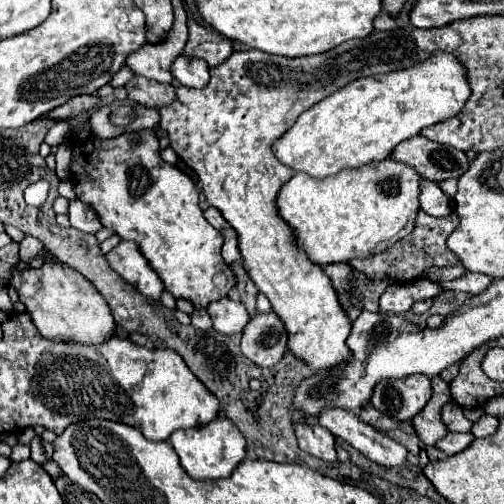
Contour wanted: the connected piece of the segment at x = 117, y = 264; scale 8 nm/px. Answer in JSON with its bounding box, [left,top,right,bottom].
[106,242,164,300]

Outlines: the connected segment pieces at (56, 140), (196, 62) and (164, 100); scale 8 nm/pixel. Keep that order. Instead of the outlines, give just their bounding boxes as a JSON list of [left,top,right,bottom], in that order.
[[46,122,70,146],[172,54,210,88],[126,76,176,108]]

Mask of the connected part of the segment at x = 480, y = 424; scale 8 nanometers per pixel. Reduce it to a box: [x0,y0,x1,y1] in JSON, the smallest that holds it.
[472,414,498,438]

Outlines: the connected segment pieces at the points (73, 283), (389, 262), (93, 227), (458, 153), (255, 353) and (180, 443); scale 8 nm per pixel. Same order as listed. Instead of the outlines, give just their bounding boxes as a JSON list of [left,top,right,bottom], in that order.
[[10,262,114,344],[348,208,460,284],[68,200,102,232],[390,134,470,182],[242,312,286,368],[168,416,246,480]]

